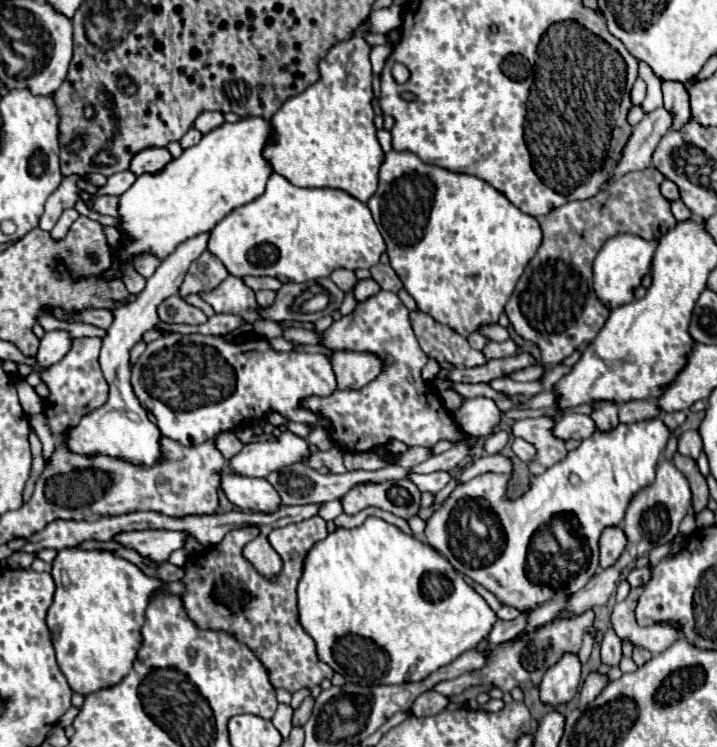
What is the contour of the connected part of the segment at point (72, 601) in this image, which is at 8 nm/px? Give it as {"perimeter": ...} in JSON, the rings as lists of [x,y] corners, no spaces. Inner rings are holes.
{"perimeter":[[[64,547],[56,553],[52,561],[52,577],[56,581],[56,595],[46,621],[52,633],[58,665],[72,691],[86,695],[116,685],[136,659],[148,599],[166,583],[144,575],[140,567],[112,551],[80,547]],[[62,575],[68,577],[68,587],[64,587]]]}

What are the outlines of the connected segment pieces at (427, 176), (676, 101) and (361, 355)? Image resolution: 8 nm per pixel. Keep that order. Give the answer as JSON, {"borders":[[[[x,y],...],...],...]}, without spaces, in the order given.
{"borders":[[[[390,151],[380,167],[378,191],[370,197],[368,207],[388,245],[390,265],[414,297],[418,309],[434,317],[438,323],[452,327],[468,337],[482,323],[496,323],[526,263],[534,257],[542,243],[542,231],[534,217],[522,213],[500,191],[486,181],[446,171],[444,167],[424,163],[412,151]]],[[[662,81],[662,93],[664,93],[664,107],[672,113],[674,129],[680,129],[690,119],[690,97],[684,83],[674,81]]],[[[336,351],[332,355],[338,389],[362,389],[382,373],[382,359],[366,351]]]]}

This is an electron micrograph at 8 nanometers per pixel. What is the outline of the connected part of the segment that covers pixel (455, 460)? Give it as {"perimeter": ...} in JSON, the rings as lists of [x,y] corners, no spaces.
{"perimeter":[[[464,433],[462,435],[462,443],[454,443],[448,451],[440,453],[440,455],[432,455],[428,461],[420,463],[418,467],[412,467],[410,471],[418,471],[418,473],[432,473],[432,471],[450,471],[454,467],[458,467],[464,457],[470,455],[472,447],[478,443],[476,435]]]}

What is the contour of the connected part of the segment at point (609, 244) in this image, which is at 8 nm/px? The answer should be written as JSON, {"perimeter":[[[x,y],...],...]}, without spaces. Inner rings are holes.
{"perimeter":[[[630,233],[614,235],[602,245],[602,249],[594,261],[594,291],[606,307],[614,309],[618,305],[632,301],[634,289],[640,287],[642,279],[650,273],[656,249],[658,249],[656,239],[648,241],[638,235],[630,235]]]}

